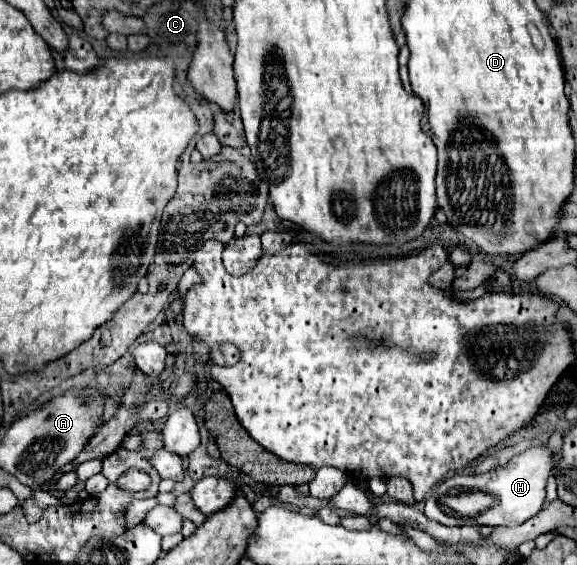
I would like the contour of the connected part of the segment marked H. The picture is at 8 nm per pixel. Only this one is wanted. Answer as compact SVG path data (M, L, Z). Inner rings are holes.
M542 445L542 447L532 447L526 453L514 457L508 465L496 467L496 469L492 469L488 473L482 473L482 475L456 473L452 477L440 481L432 489L432 493L430 493L430 497L428 497L426 505L424 505L424 515L428 519L432 519L432 521L442 523L442 525L492 525L492 527L516 527L516 525L522 525L524 521L528 521L530 517L534 517L542 509L542 505L546 501L546 479L550 477L552 467L554 467L552 451L546 445ZM474 489L492 491L496 495L496 505L486 509L484 513L476 515L476 517L460 517L456 511L452 511L446 505L448 495L458 495L462 491L474 491Z

